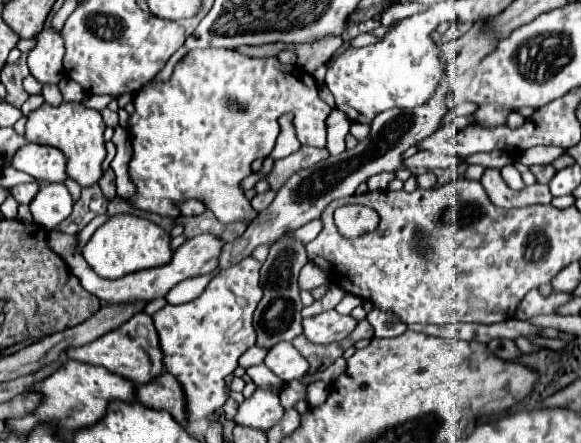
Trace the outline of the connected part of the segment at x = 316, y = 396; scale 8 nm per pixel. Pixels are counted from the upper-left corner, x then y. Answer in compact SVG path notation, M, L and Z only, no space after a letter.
M316 381L310 385L308 389L308 405L310 407L318 407L320 403L324 403L328 397L328 385L324 381Z

